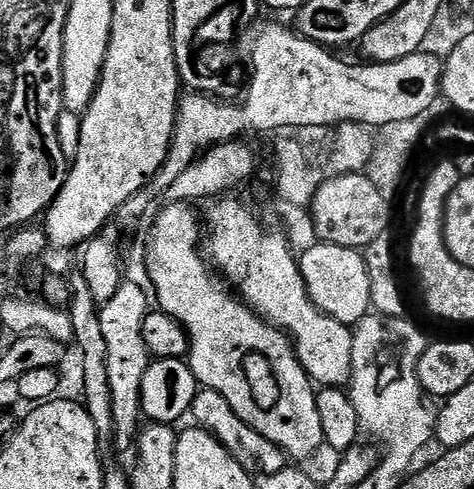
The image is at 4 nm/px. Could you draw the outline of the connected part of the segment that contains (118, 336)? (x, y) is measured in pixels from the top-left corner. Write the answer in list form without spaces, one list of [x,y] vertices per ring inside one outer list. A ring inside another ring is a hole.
[[[125,280],[116,292],[113,298],[100,309],[101,322],[103,328],[103,336],[107,343],[107,368],[109,376],[109,384],[111,388],[112,410],[114,418],[114,443],[116,445],[125,445],[127,440],[131,441],[136,437],[137,427],[134,428],[141,420],[140,412],[140,390],[141,382],[144,380],[145,370],[148,368],[151,357],[148,354],[147,347],[144,344],[144,336],[141,334],[141,326],[144,324],[144,318],[150,311],[151,303],[148,291],[144,290],[135,282]]]

